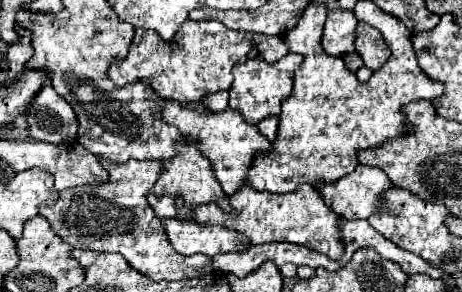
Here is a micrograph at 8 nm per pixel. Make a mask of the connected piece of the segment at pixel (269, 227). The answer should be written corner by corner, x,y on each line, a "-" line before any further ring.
303,185
293,193
287,195
271,195
269,191
255,191
251,187
241,187
235,195
227,195
231,211
225,212
215,203
207,203
207,207
199,207
191,215
183,215
179,211
177,219
191,221
191,223
207,223
207,225
221,225
243,233
251,245
267,243
267,241
289,241
303,247
311,247
319,253
325,253
331,259
339,259
343,255
343,243
339,239
339,215
331,211
331,207
323,201
323,195
311,187

